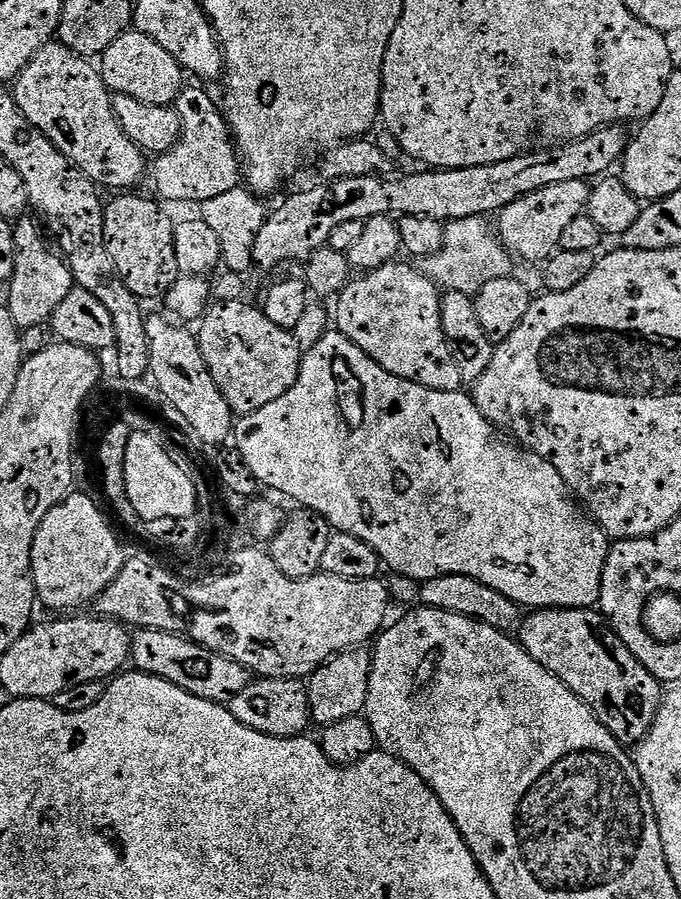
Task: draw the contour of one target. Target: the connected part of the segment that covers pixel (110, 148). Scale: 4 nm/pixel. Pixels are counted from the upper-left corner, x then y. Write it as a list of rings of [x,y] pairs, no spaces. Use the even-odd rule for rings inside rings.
[[[53,42],[38,50],[38,54],[25,66],[14,81],[14,95],[16,105],[22,110],[22,114],[32,123],[38,131],[66,158],[75,164],[86,178],[90,178],[93,184],[101,189],[120,188],[116,190],[132,190],[140,179],[145,179],[146,164],[144,168],[145,153],[134,141],[124,133],[122,126],[116,121],[112,112],[113,93],[104,85],[95,63],[89,62],[85,57],[59,42]]]

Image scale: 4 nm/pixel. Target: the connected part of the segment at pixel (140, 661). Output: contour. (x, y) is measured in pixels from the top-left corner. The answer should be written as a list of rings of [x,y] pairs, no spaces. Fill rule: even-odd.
[[[140,630],[132,636],[131,663],[139,671],[148,672],[163,680],[169,680],[174,686],[217,702],[227,702],[237,696],[250,683],[250,673],[238,662],[226,658],[217,652],[211,652],[193,640],[171,632],[149,632]]]

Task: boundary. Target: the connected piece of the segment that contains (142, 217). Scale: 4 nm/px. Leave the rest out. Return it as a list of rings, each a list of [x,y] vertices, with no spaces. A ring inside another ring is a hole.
[[[120,194],[117,200],[108,200],[105,210],[105,242],[108,246],[110,258],[113,259],[114,266],[121,276],[122,282],[141,301],[156,300],[167,297],[168,291],[172,288],[172,283],[181,275],[178,266],[178,258],[174,254],[174,220],[171,220],[155,199],[147,200],[144,196],[132,196],[136,194]]]

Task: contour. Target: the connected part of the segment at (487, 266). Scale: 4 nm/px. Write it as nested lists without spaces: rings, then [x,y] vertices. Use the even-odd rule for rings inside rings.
[[[482,216],[447,221],[442,250],[436,256],[423,257],[418,264],[420,271],[441,289],[461,292],[470,297],[475,297],[476,293],[482,290],[482,286],[486,286],[486,282],[513,275],[514,257],[500,241],[493,225],[491,228],[488,222]]]

